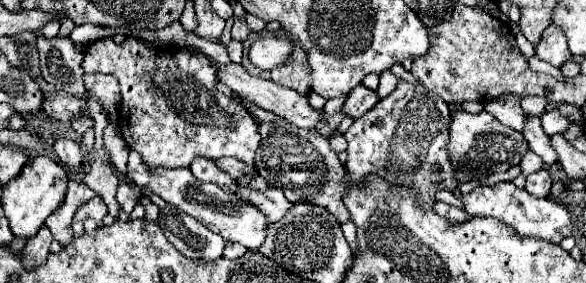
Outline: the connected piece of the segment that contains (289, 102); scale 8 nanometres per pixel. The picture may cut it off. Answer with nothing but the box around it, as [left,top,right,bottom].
[214,63,322,129]

